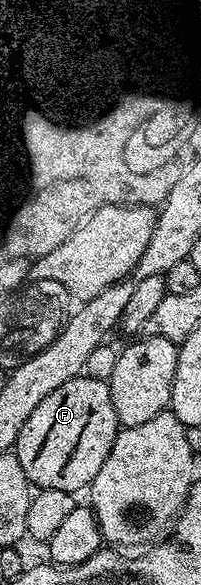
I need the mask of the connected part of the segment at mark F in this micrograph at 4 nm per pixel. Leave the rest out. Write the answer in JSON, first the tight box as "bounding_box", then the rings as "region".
{"bounding_box":[16,374,120,493],"region":[[[81,374],[72,381],[64,381],[60,389],[52,389],[40,405],[36,405],[32,417],[24,421],[20,429],[16,454],[24,473],[28,476],[35,488],[64,489],[71,493],[89,488],[97,473],[104,465],[109,450],[120,430],[120,424],[116,417],[116,409],[112,409],[112,397],[110,396],[110,384],[105,379],[89,379],[86,374]]]}

